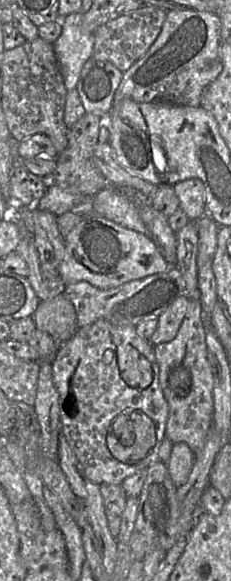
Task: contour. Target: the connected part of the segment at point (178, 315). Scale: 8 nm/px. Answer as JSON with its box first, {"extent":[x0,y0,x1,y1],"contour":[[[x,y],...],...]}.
{"extent":[149,296,190,346],"contour":[[[186,296],[176,298],[158,318],[158,326],[149,337],[151,343],[156,346],[173,340],[186,315],[190,300]]]}

